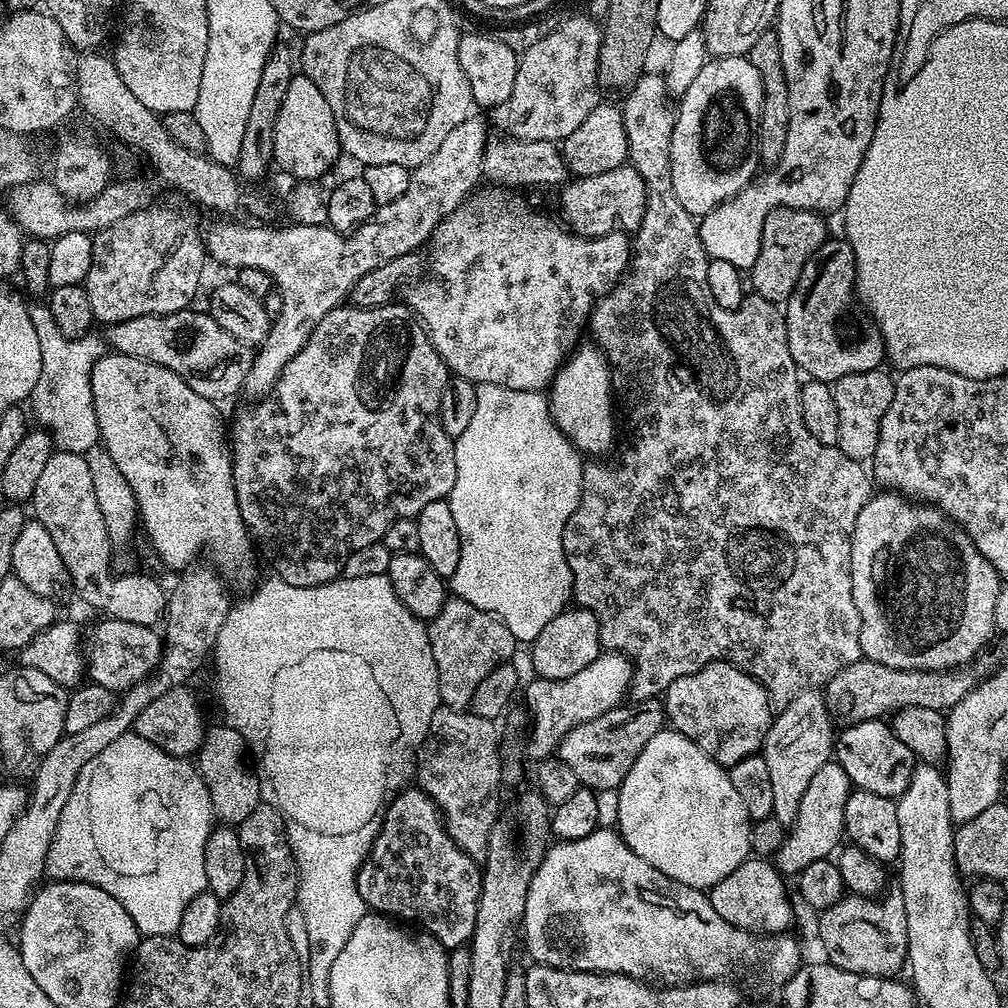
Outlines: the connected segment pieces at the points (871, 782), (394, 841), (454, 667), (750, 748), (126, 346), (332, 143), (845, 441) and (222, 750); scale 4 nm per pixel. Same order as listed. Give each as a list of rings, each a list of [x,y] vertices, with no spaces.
[[[883,719],[863,720],[843,730],[834,740],[834,760],[846,770],[853,789],[893,798],[901,796],[912,777],[914,757],[903,742],[898,742],[891,723]]]
[[[408,786],[397,792],[395,798],[392,799],[392,803],[384,808],[382,820],[383,818],[384,825],[381,826],[380,833],[377,834],[376,841],[372,844],[372,849],[367,849],[364,862],[360,865],[359,872],[356,873],[358,894],[362,894],[365,905],[367,905],[373,913],[383,914],[389,918],[399,918],[401,921],[413,920],[414,923],[420,924],[416,926],[419,926],[423,931],[427,932],[428,935],[433,936],[446,950],[465,947],[465,945],[471,941],[476,919],[478,918],[478,902],[480,901],[480,891],[482,890],[482,882],[484,881],[481,865],[477,863],[477,861],[471,860],[471,858],[457,846],[454,842],[454,838],[447,830],[440,809],[437,808],[435,802],[428,797],[428,793],[419,786]]]
[[[459,598],[445,600],[442,610],[427,629],[434,662],[438,666],[440,703],[446,708],[467,709],[486,674],[499,664],[509,663],[513,659],[512,651],[518,648],[518,641],[497,616],[478,610],[478,606]]]
[[[713,660],[694,674],[670,682],[662,694],[662,703],[667,723],[725,766],[757,755],[763,749],[768,727],[774,719],[767,690],[748,672],[725,660]]]
[[[185,306],[177,312],[145,314],[113,323],[106,333],[107,343],[124,356],[137,356],[139,360],[148,360],[191,378],[202,398],[213,402],[228,400],[243,389],[246,374],[250,374],[250,366],[256,358],[253,345],[238,342],[238,338],[222,330],[207,311],[191,312],[190,308]]]
[[[303,74],[293,75],[290,87],[286,89],[286,98],[282,98],[282,110],[278,110],[278,122],[274,122],[274,160],[284,172],[289,172],[293,181],[319,181],[336,164],[336,159],[342,156],[338,130],[334,122],[334,114],[326,102],[324,92],[310,82]]]
[[[884,370],[855,372],[838,378],[831,385],[831,389],[834,406],[838,406],[838,438],[835,447],[839,448],[842,454],[846,454],[846,458],[861,462],[871,461],[878,444],[880,423],[894,398],[896,385],[893,377],[888,377]]]
[[[227,724],[213,729],[211,727],[204,737],[196,760],[210,790],[215,815],[232,826],[239,825],[253,813],[262,800],[259,773],[245,736]]]

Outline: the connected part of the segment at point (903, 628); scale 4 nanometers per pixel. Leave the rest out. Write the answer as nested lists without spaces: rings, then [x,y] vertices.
[[[884,490],[879,494],[873,495],[862,506],[862,510],[854,522],[852,545],[850,546],[852,601],[854,606],[858,606],[860,615],[860,651],[863,659],[880,662],[882,666],[890,666],[898,670],[922,670],[923,672],[943,672],[946,668],[972,663],[994,640],[996,632],[994,602],[997,601],[1002,587],[999,574],[990,566],[990,562],[986,562],[986,558],[982,558],[982,554],[974,546],[972,539],[953,520],[948,519],[940,509],[933,508],[931,504],[905,498],[891,490]]]

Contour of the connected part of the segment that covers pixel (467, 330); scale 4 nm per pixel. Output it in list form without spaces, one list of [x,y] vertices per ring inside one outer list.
[[[492,196],[471,197],[470,202],[465,202],[456,208],[432,231],[431,247],[436,247],[432,252],[432,261],[427,261],[426,271],[411,285],[412,293],[406,297],[406,303],[412,309],[417,320],[424,326],[430,342],[436,348],[444,365],[448,367],[453,377],[462,380],[471,380],[473,384],[497,384],[523,392],[535,392],[549,387],[550,381],[556,375],[557,368],[569,355],[568,348],[568,319],[589,319],[590,313],[596,306],[597,300],[605,296],[620,280],[626,271],[626,261],[630,256],[630,240],[623,231],[611,232],[605,236],[577,236],[565,230],[559,223],[551,224],[540,216],[500,216],[496,209],[496,200]]]

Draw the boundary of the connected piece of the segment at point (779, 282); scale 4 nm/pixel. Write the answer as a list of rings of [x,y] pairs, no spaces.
[[[775,208],[770,210],[770,214],[766,214],[766,218],[758,226],[758,247],[754,266],[750,270],[750,288],[755,295],[777,306],[787,302],[802,274],[802,266],[808,261],[810,254],[814,254],[814,250],[818,250],[818,246],[829,239],[830,232],[824,225],[824,220],[821,213],[797,208]]]

